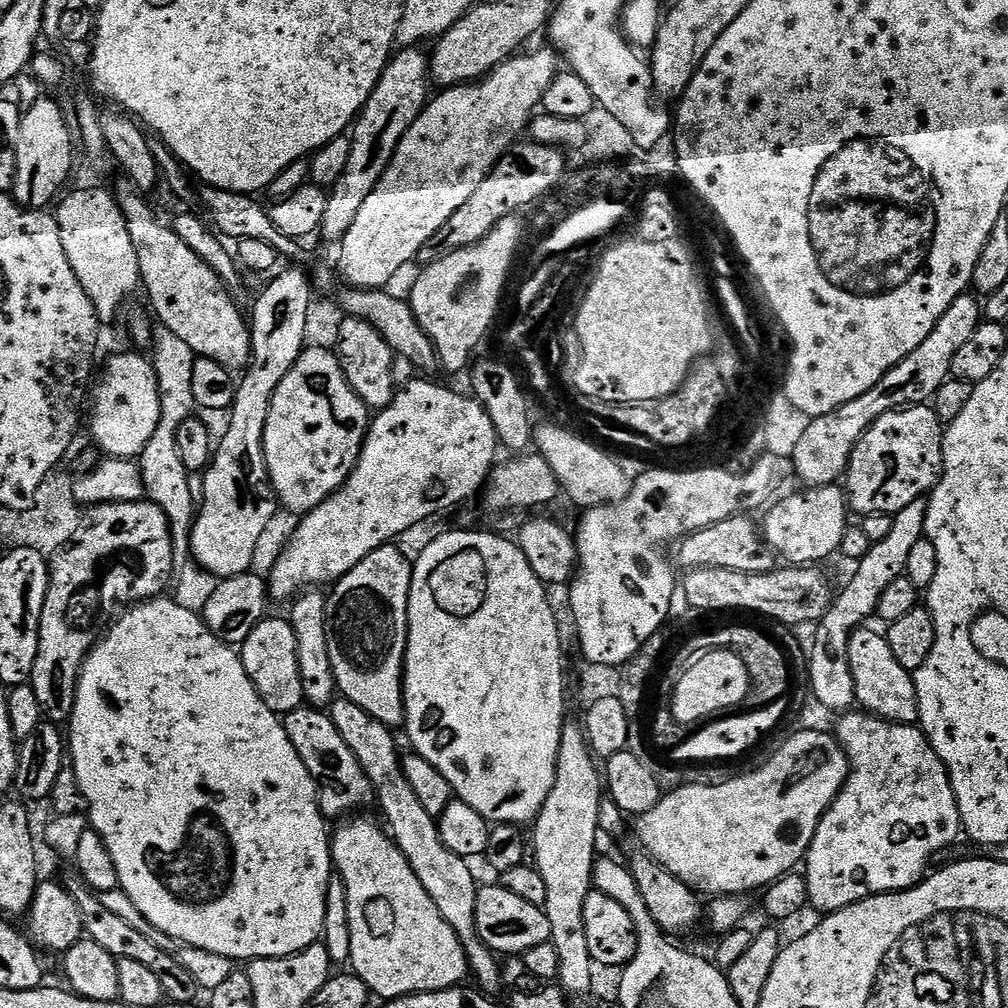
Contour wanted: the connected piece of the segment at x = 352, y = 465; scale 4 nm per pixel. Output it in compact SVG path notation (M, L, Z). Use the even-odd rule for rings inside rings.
M305 347L298 362L294 362L290 374L286 374L278 390L274 390L270 414L264 427L264 457L277 501L297 514L313 512L319 504L326 502L326 498L342 488L355 471L364 440L368 436L369 423L370 410L346 382L335 351L331 347Z

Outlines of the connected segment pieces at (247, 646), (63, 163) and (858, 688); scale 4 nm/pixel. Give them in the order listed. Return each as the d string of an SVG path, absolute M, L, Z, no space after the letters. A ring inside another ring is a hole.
M265 618L239 645L242 666L246 666L246 674L250 674L250 682L254 682L254 690L277 714L287 714L298 710L305 703L302 690L302 674L298 674L298 642L294 642L294 630L287 619L271 620Z
M36 100L29 108L23 109L16 143L16 181L11 190L21 208L44 210L52 199L55 201L61 195L60 187L72 172L74 132L67 118L52 100Z
M865 626L850 638L850 668L854 674L856 704L881 720L891 720L893 724L919 725L920 711L913 673L902 670L898 658L894 658L890 650L887 635L880 633L879 636L870 629Z

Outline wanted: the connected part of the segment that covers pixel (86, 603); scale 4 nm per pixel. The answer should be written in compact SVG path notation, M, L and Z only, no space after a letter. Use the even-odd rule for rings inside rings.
M151 500L95 504L83 513L75 539L50 560L38 658L30 681L45 721L60 726L71 720L80 671L84 659L101 639L104 616L157 599L164 583L172 579L170 526L166 514Z

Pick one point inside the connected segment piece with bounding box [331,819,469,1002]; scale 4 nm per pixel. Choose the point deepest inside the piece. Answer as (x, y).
(399, 945)

